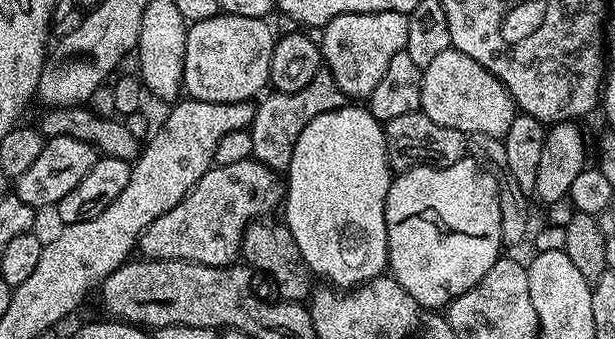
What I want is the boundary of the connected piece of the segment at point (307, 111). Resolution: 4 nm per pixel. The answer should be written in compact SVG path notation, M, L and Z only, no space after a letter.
M320 70L314 80L305 88L301 88L300 92L274 91L264 95L259 101L255 106L254 120L249 127L253 136L252 157L276 172L283 172L291 163L292 150L296 146L298 136L304 131L305 125L325 112L335 111L346 105L347 97L337 87L333 76L326 70Z

